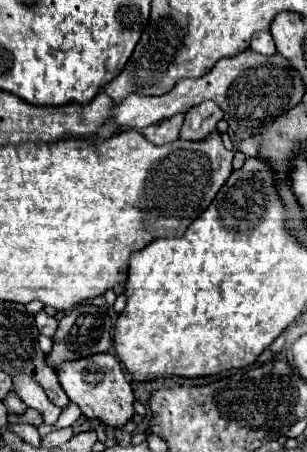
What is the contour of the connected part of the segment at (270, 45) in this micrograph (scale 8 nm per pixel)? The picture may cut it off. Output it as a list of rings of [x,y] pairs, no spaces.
[[[269,30],[255,32],[253,38],[251,38],[251,50],[259,52],[259,54],[265,54],[265,56],[271,56],[275,52],[275,42],[273,42],[271,32]]]

